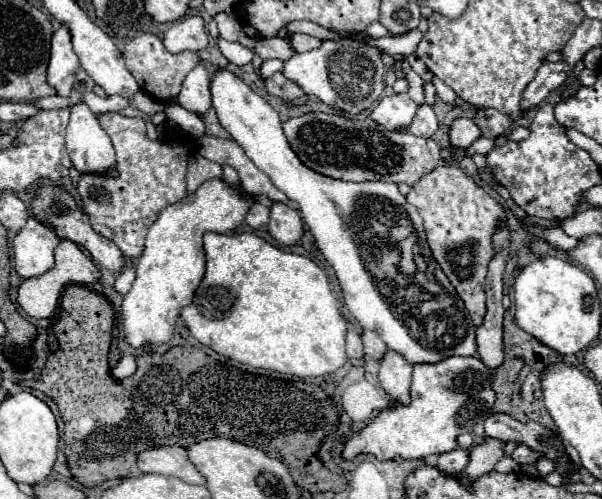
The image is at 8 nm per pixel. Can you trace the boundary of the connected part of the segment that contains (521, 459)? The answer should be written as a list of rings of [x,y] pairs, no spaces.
[[[518,444],[516,450],[510,454],[510,458],[512,458],[514,462],[518,462],[520,466],[524,466],[524,464],[534,464],[536,458],[540,458],[540,454],[528,450],[528,446],[524,446],[524,444]]]

